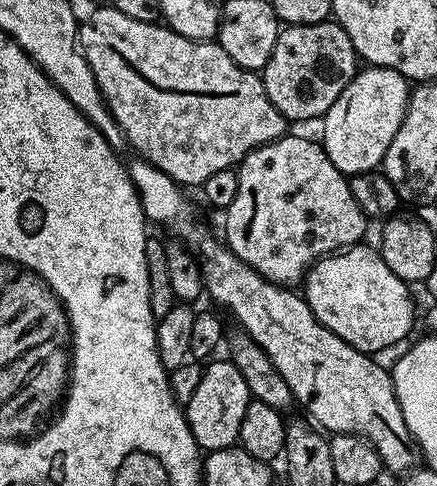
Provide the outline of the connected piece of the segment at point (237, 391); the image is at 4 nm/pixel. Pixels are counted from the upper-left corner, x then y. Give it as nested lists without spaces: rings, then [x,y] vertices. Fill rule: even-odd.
[[[221,358],[204,364],[199,385],[191,393],[189,403],[183,407],[185,420],[189,422],[197,446],[205,453],[232,447],[238,442],[237,434],[243,425],[243,413],[247,413],[247,405],[251,402],[243,373],[239,373],[239,369],[235,369],[228,358]],[[217,361],[218,363],[213,363]]]

